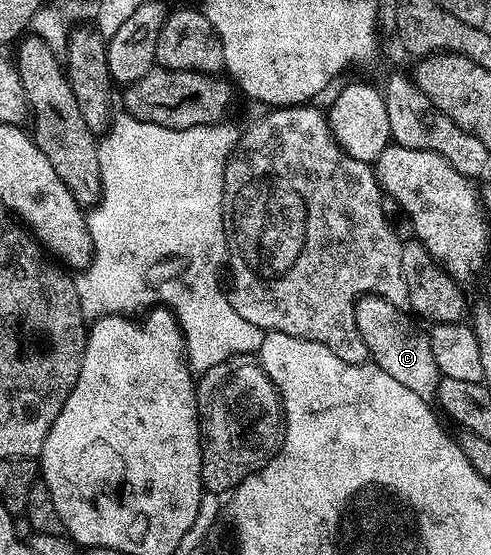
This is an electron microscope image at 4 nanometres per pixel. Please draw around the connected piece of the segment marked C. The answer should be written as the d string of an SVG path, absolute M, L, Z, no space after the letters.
M362 295L356 304L356 323L368 346L374 365L394 377L420 399L431 402L436 399L441 373L431 353L428 331L416 329L414 319L380 295Z

